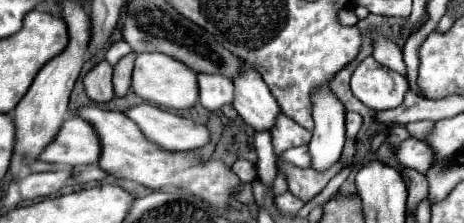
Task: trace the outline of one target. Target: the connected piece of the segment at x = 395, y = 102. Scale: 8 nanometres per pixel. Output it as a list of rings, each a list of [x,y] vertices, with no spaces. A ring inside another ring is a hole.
[[[373,56],[363,60],[363,66],[357,66],[357,72],[351,76],[353,94],[373,110],[397,108],[405,92],[409,90],[407,78],[381,66]]]

